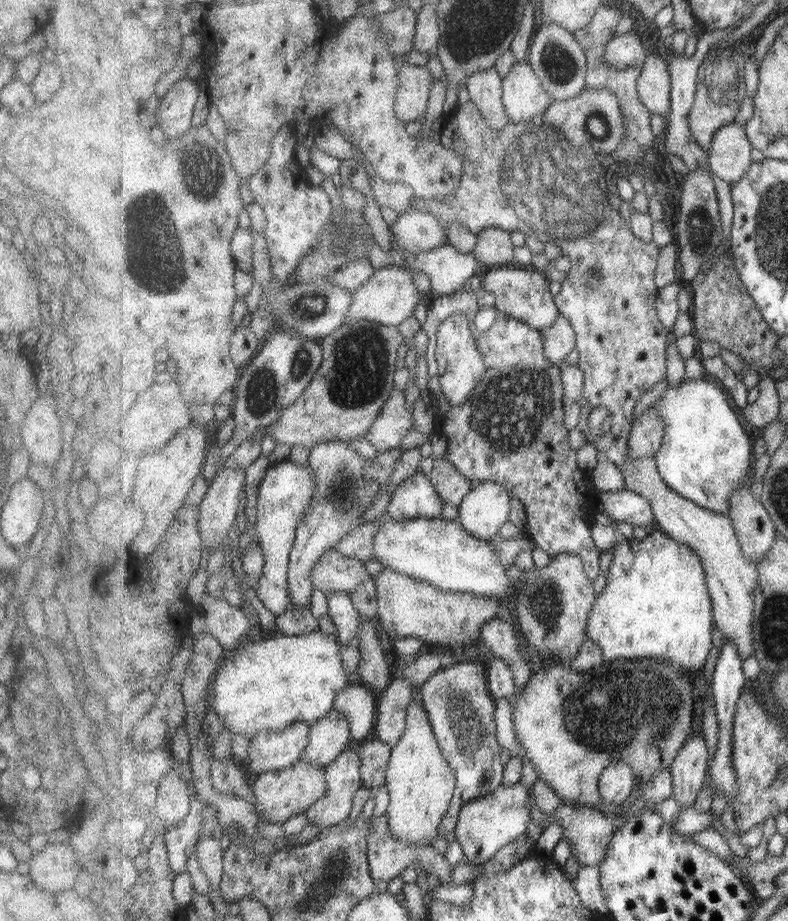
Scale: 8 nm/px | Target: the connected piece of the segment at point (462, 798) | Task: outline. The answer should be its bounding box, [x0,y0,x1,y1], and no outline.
[421,660,506,837]

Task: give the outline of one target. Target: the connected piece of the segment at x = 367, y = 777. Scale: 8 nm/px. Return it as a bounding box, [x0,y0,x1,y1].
[361,739,392,789]

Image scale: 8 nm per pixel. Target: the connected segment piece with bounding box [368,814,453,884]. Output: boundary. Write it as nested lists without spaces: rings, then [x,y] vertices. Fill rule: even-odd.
[[[386,814],[380,817],[372,817],[370,822],[371,834],[368,841],[368,861],[370,862],[370,873],[375,882],[386,881],[390,883],[397,879],[397,876],[403,870],[407,870],[409,866],[413,867],[415,864],[421,864],[423,871],[429,872],[437,876],[442,882],[445,882],[445,884],[449,884],[453,866],[449,864],[449,860],[445,858],[445,855],[439,854],[429,843],[408,843],[397,839],[395,834],[391,833],[391,829],[389,829]]]

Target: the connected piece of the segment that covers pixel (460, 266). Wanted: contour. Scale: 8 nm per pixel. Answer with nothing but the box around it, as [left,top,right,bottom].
[390,233,485,295]

